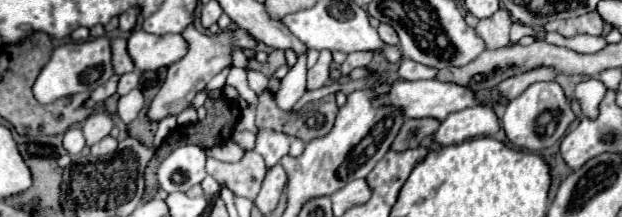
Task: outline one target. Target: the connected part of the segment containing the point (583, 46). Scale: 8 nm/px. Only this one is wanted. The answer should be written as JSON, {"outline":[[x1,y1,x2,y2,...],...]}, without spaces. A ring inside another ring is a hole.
{"outline":[[546,32,546,41,557,46,574,49,574,51,580,51,580,53,596,53,596,51,600,51,606,45,603,36,596,37,586,33,575,37,563,37,560,33]]}

